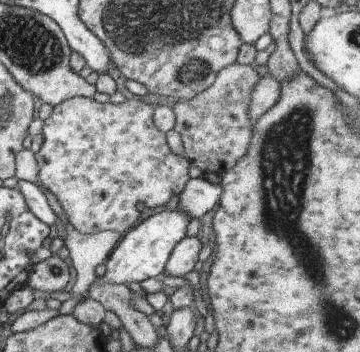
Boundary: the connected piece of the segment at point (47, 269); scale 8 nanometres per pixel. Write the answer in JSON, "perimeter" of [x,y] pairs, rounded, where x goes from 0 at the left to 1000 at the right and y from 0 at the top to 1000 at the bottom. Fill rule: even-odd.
{"perimeter":[[[153,719],[86,759],[69,810],[92,827],[161,830],[189,807],[189,795],[189,756]]]}

